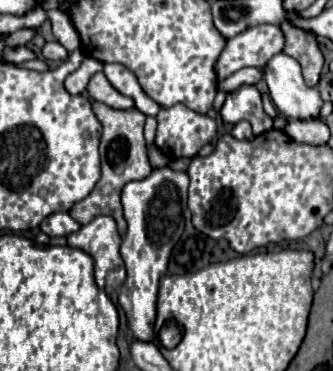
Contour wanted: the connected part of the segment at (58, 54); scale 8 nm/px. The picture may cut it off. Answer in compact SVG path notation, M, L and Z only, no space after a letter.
M46 42L44 48L42 48L42 56L46 60L54 60L54 62L68 60L68 50L62 44L58 44L58 42Z

